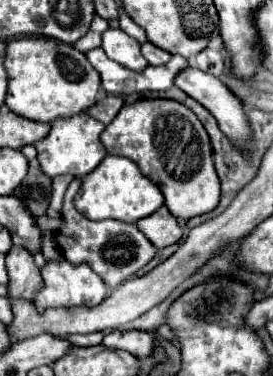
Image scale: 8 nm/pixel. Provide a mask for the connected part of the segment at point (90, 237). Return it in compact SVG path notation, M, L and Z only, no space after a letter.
M75 179L65 193L63 199L63 209L61 209L61 227L55 231L55 243L61 255L71 261L71 263L87 263L103 281L109 289L119 287L123 281L133 277L141 267L145 267L153 257L155 257L155 247L149 243L149 239L137 229L135 223L125 223L125 221L91 221L85 219L75 207L73 207L73 197L79 189L81 181Z

